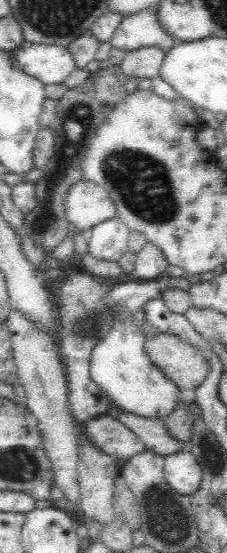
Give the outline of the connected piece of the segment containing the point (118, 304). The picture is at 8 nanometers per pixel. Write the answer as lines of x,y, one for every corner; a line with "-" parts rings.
162,275
153,280
116,284
103,300
103,308
108,308
112,314
116,314
116,321
112,323
110,331
92,347
88,367
92,381
109,395
112,403
122,407
124,411
163,420
176,408
176,399
180,395
181,388
170,381
145,352
144,344
148,337
142,330
140,319
144,316
143,306
146,301
162,298
162,293
166,289
176,288
188,292
190,286
189,279
186,280
182,276

